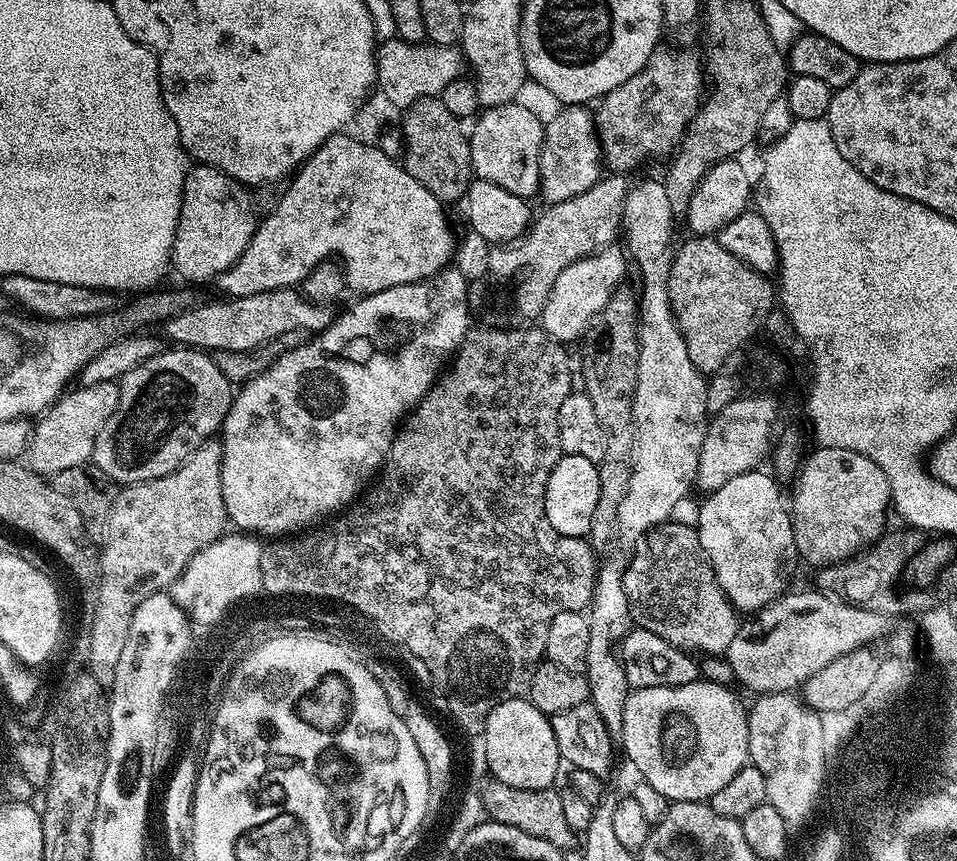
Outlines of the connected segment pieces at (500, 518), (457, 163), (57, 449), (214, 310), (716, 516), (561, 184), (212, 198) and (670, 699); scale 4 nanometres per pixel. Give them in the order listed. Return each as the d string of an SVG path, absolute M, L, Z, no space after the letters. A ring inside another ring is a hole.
M539 326L512 327L516 328L469 327L454 353L450 367L401 423L396 439L388 451L388 459L384 461L375 483L351 507L341 511L335 518L311 530L304 530L287 538L273 539L263 545L261 554L262 582L273 592L313 592L343 597L343 600L375 616L380 628L388 636L404 641L404 644L411 645L412 651L423 656L432 673L435 673L435 680L439 681L440 688L448 691L448 694L470 692L468 696L472 696L472 700L478 700L480 704L484 702L486 708L491 710L507 700L528 696L534 670L545 659L546 630L554 614L584 612L591 605L598 571L598 559L592 553L593 545L578 536L558 534L558 530L550 526L550 518L546 518L546 482L550 482L550 474L562 455L558 410L562 410L562 402L566 402L568 395L574 391L572 364L564 349L567 347Z
M439 98L417 100L411 108L403 113L404 132L402 131L402 163L404 168L430 194L434 194L442 202L448 200L463 201L471 186L474 173L472 171L472 147L468 145L468 136L460 129L461 121L446 106L442 106Z
M114 380L98 382L94 386L76 386L65 391L64 395L35 421L26 449L26 460L32 471L51 478L62 470L85 467L91 461L98 430L102 430L110 414L114 414L119 397L120 386Z
M295 287L279 288L269 292L259 292L249 296L233 296L220 298L213 304L189 306L184 311L167 321L167 339L173 345L203 350L215 354L222 350L254 350L254 346L262 346L270 342L270 338L278 338L278 334L286 334L295 328L315 334L326 330L334 319L327 303L317 303L305 296L303 291Z
M757 470L738 474L738 478L730 478L726 486L703 497L704 505L701 506L696 520L694 519L695 527L700 533L700 545L712 564L720 589L728 596L733 608L741 613L748 612L744 614L764 609L772 601L785 595L790 588L788 583L796 572L796 564L798 565L792 513L786 503L786 496L780 493L780 488L776 485L777 477L772 476L767 476L764 470Z
M569 104L559 109L561 112L551 121L547 121L544 130L544 152L547 159L542 164L540 177L541 197L545 196L548 204L566 202L602 179L602 153L600 137L596 132L596 117L583 104ZM548 156L552 160L548 160Z
M197 163L189 167L171 258L174 268L176 264L186 279L215 281L246 250L258 223L248 192L239 180L230 178L214 166Z
M703 678L699 680L695 680L694 682L690 682L686 686L674 686L671 688L670 686L658 686L657 688L637 688L635 690L629 691L628 693L628 701L626 702L626 706L624 707L624 717L622 718L622 743L624 743L624 752L626 755L632 759L632 764L637 768L638 771L641 772L643 783L649 784L650 786L654 786L654 790L658 790L658 794L662 794L665 798L669 800L669 802L675 802L677 800L699 800L701 802L711 801L712 796L714 794L718 794L718 790L722 790L722 786L726 786L726 782L730 782L730 778L734 778L734 774L738 774L738 770L742 770L749 763L748 759L748 712L746 708L743 708L740 705L740 700L734 694L735 691L731 687L724 687L722 685L716 685L714 681L708 681Z

